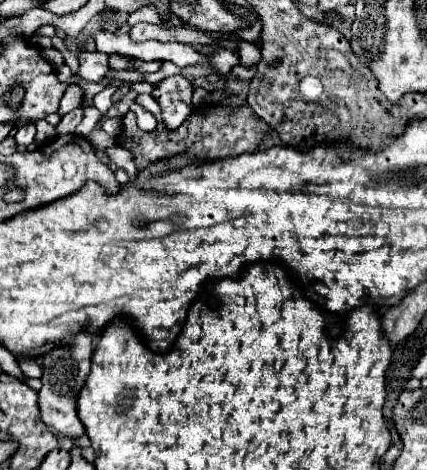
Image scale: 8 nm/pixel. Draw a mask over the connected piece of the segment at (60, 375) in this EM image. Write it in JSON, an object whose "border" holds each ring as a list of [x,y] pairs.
{"border":[[[80,330],[78,334],[74,334],[74,344],[68,346],[58,346],[52,352],[42,356],[42,390],[38,392],[38,404],[40,404],[40,414],[42,414],[42,422],[54,430],[60,432],[68,438],[72,438],[74,442],[86,434],[86,428],[78,416],[76,410],[76,402],[78,402],[78,394],[86,382],[86,376],[90,372],[90,358],[92,358],[92,340],[94,334],[88,330]]]}

